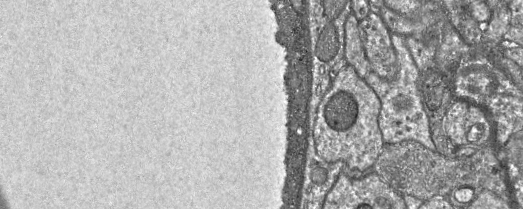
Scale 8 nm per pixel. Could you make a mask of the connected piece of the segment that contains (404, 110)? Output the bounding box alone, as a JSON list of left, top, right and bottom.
[364,33,436,152]

